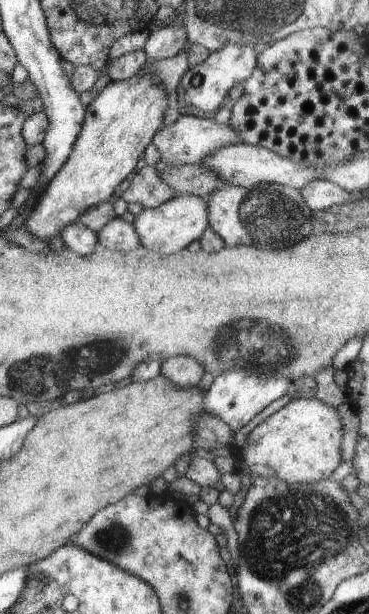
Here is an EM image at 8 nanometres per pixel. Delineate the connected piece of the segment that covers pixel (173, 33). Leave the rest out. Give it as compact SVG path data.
M182 24L159 25L158 28L150 29L144 43L145 58L148 61L170 58L182 49L186 42L186 30Z

